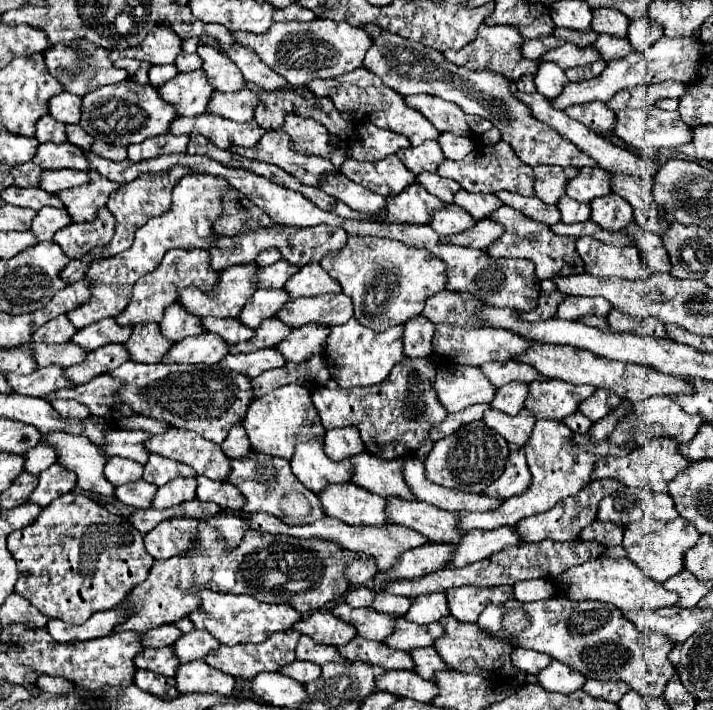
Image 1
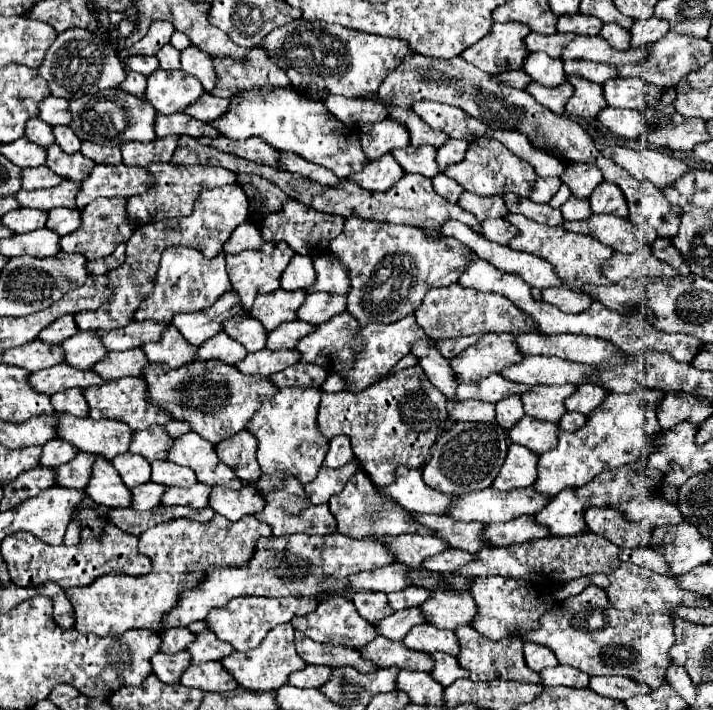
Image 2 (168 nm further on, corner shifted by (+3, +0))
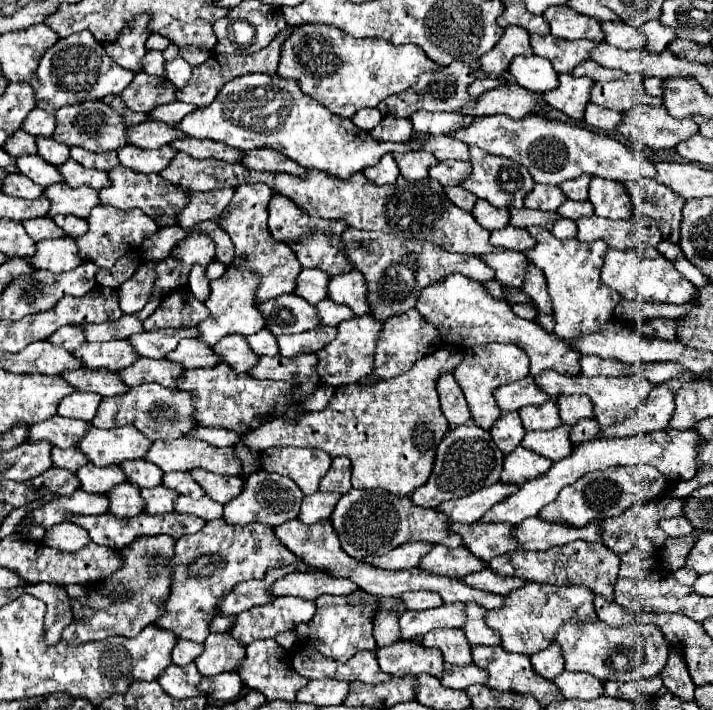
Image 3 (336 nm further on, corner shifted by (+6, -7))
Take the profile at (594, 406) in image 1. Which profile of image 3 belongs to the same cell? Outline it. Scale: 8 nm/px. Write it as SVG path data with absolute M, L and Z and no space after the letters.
M572 394L572 396L560 396L556 398L560 408L560 418L564 424L572 426L580 418L592 416L592 400L584 394Z

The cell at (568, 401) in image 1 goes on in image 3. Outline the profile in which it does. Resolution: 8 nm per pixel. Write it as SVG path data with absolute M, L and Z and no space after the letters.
M554 398L540 406L524 406L518 410L518 414L526 430L552 430L562 424L558 416L558 404Z

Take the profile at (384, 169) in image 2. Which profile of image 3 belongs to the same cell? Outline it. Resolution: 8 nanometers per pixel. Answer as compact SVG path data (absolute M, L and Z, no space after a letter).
M386 154L376 166L364 168L364 176L368 178L368 182L372 182L376 186L386 186L386 184L396 184L400 170L398 170L392 154Z

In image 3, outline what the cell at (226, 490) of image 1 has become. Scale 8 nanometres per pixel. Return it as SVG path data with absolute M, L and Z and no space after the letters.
M258 470L250 476L250 480L246 480L242 494L238 494L236 498L224 504L224 522L230 526L246 526L252 522L276 526L276 524L282 524L284 520L298 516L302 498L304 494L288 476Z

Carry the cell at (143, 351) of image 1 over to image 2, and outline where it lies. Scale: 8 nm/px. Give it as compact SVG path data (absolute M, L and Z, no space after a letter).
M173 325L167 327L163 337L157 343L143 345L143 351L151 363L165 363L171 369L183 367L195 361L195 345L191 345Z

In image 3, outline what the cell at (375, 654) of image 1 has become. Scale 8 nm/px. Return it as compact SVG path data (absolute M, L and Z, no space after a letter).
M398 640L392 646L376 648L376 658L380 670L392 676L416 676L430 674L440 678L444 670L444 660L434 648L420 648L416 642Z

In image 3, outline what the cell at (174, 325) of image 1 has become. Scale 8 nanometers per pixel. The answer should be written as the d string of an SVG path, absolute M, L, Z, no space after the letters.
M226 268L224 276L220 280L210 282L210 295L206 300L210 316L196 326L196 330L198 330L196 340L204 342L208 346L214 346L224 336L230 336L230 334L248 336L248 334L262 330L266 324L264 324L264 318L260 316L260 310L256 308L256 304L252 304L254 290L256 290L256 276L252 276L252 272L236 272L236 268Z

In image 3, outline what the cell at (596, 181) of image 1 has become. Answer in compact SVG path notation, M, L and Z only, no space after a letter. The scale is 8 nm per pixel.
M578 176L576 180L568 180L568 182L560 184L560 188L570 200L586 200L590 180L592 180L592 176Z

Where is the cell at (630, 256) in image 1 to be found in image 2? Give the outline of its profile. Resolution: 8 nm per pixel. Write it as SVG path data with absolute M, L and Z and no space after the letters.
M643 245L641 249L637 249L629 255L613 253L613 257L603 263L601 271L611 281L621 281L625 277L661 279L661 277L677 277L679 275L679 273L675 273L675 269L671 269L671 265L653 257L651 245Z

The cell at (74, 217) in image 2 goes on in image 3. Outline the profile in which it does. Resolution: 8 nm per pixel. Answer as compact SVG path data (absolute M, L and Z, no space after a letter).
M60 214L60 216L54 216L54 222L56 222L56 224L64 230L64 234L70 236L70 238L78 238L78 236L82 236L82 234L88 232L86 220L84 220L84 218L78 218L78 216L64 216L64 214Z

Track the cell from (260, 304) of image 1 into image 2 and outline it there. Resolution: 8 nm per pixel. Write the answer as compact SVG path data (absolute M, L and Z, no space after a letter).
M277 289L273 293L259 295L253 303L251 317L261 321L267 331L273 331L281 323L297 319L295 313L297 313L299 305L303 305L305 297L307 297L307 293L303 293L303 289L301 291Z

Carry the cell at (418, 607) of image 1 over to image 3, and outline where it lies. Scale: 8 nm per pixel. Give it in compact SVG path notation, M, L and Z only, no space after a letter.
M466 604L464 612L466 612L466 622L464 622L462 630L470 644L484 644L484 646L500 644L500 640L496 640L496 632L492 632L484 624L484 612L486 612L484 608L480 608L478 604Z

